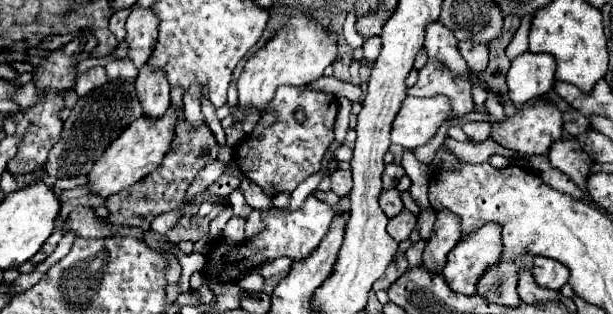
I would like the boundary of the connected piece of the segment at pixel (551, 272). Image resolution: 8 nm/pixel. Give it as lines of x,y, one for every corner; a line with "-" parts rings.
535,256
533,258
533,278
541,288
559,290
569,280
569,272
567,272
567,266
559,264
557,260

